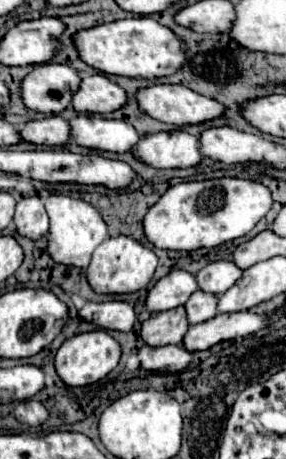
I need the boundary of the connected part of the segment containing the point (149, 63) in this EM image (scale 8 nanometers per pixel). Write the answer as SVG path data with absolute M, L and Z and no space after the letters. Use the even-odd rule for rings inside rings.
M131 17L131 19L123 19L123 21L113 21L113 23L101 23L91 29L77 31L71 39L77 47L79 59L105 75L155 79L155 77L163 77L163 75L171 75L173 71L177 71L177 67L181 67L181 63L185 63L185 47L181 43L181 39L177 39L177 35L173 35L171 29L159 25L151 17Z

